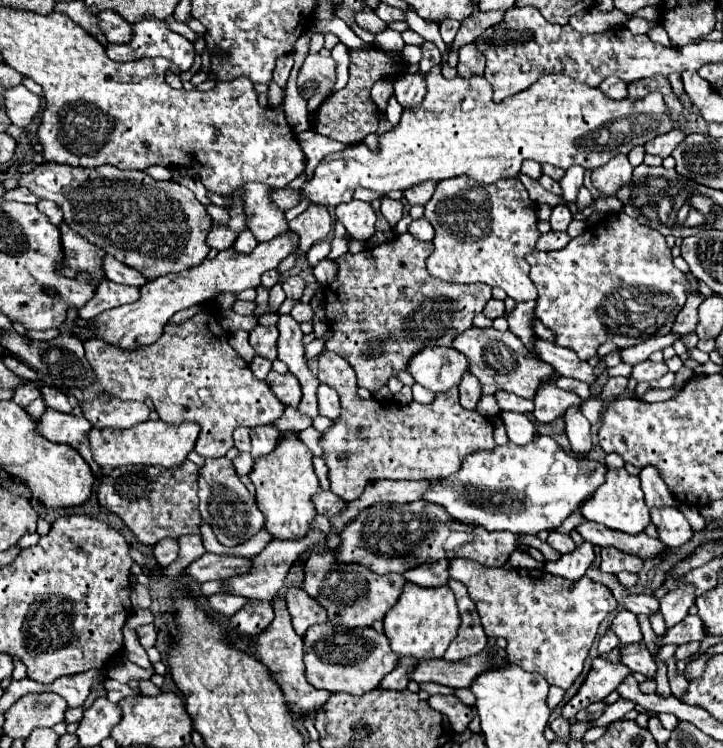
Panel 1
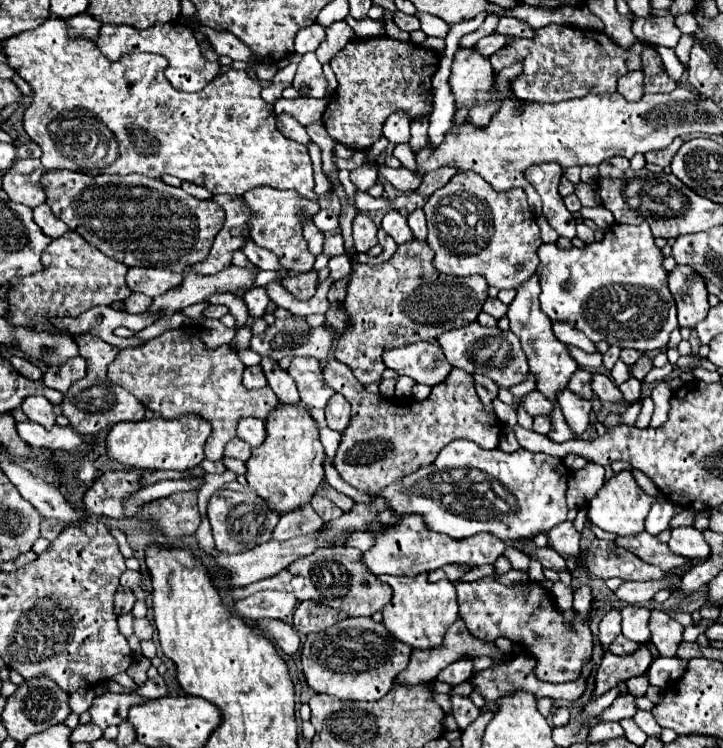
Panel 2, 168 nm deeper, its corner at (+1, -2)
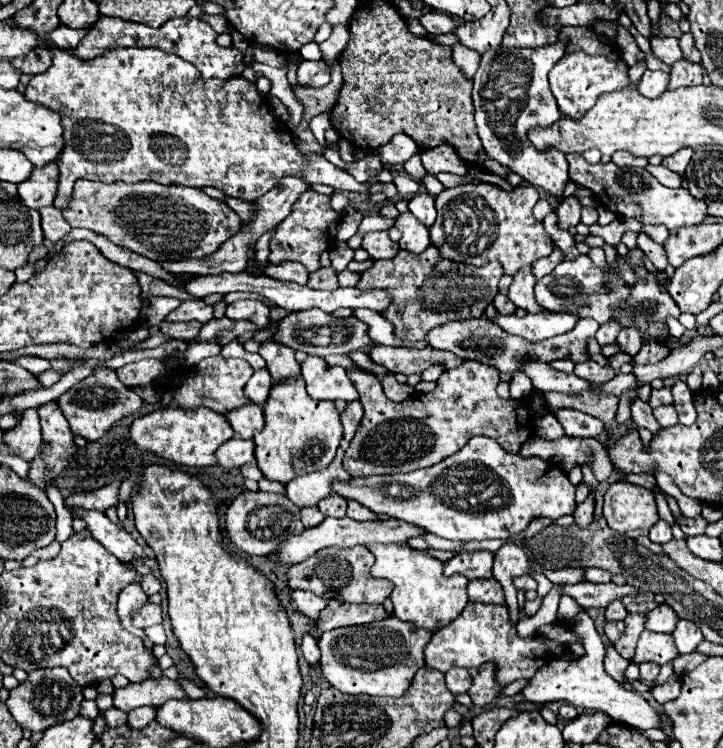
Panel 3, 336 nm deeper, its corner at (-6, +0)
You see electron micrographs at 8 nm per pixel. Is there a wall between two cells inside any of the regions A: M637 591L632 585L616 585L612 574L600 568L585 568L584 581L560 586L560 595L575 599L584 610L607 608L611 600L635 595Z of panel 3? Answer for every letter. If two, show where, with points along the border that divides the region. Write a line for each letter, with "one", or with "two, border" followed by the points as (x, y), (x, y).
A: two, border (584, 580), (598, 582), (611, 582)

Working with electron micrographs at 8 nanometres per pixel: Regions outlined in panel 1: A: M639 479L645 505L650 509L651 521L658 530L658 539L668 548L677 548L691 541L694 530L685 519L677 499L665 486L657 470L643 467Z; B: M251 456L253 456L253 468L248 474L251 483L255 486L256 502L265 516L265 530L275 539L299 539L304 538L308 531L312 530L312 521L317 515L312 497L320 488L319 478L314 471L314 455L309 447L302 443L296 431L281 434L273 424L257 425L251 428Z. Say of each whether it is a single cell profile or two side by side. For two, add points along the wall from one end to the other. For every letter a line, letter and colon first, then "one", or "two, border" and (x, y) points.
A: two, border (677, 508), (675, 506), (656, 507), (650, 510)
B: two, border (282, 434), (275, 446), (267, 454), (253, 458)

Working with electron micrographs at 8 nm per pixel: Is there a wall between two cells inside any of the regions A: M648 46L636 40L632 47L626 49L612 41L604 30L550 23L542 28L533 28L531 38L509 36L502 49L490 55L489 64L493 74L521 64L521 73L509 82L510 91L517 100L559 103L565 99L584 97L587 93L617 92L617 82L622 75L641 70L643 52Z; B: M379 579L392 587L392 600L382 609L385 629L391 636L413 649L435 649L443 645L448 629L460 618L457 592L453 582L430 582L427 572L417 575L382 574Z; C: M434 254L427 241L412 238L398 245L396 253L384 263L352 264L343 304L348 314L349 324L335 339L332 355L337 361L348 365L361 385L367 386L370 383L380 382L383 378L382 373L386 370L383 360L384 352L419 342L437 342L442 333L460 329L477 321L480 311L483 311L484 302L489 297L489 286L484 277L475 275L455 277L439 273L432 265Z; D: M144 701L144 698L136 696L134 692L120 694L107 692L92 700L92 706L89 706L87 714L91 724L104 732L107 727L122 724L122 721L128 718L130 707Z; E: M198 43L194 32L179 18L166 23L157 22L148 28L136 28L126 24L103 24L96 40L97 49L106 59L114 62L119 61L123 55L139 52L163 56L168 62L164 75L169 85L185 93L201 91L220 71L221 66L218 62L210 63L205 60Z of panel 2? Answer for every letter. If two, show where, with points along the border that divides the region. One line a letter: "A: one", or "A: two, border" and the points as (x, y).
A: one
B: one
C: one
D: one
E: one

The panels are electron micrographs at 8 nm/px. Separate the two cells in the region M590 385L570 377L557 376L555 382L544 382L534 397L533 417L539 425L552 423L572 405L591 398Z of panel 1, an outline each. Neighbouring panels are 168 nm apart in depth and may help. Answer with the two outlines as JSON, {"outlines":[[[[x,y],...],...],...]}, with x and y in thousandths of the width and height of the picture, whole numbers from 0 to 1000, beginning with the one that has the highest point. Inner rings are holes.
{"outlines":[[[[770,503],[768,508],[768,515],[775,517],[776,520],[783,520],[783,523],[790,523],[801,528],[806,535],[812,535],[817,532],[817,521],[816,515],[799,509],[798,507],[791,507],[788,504]]],[[[758,509],[752,511],[741,524],[736,553],[746,568],[757,568],[780,555],[784,545],[806,539],[808,535],[797,525],[776,520],[766,511]]]]}

